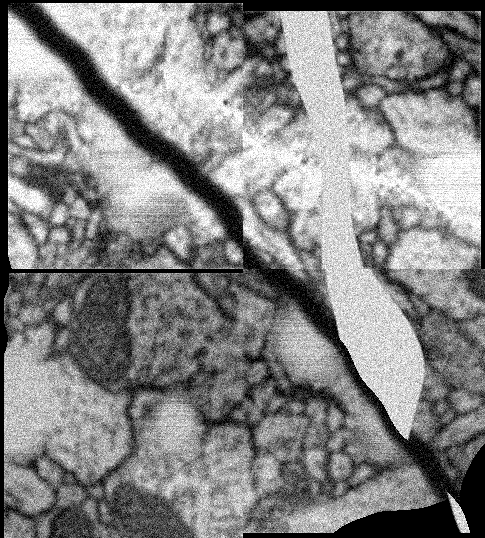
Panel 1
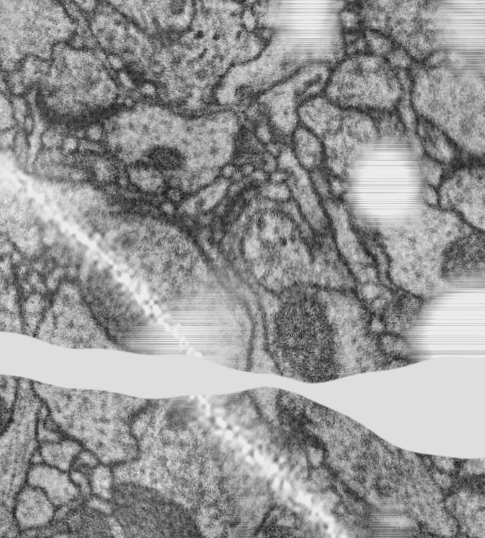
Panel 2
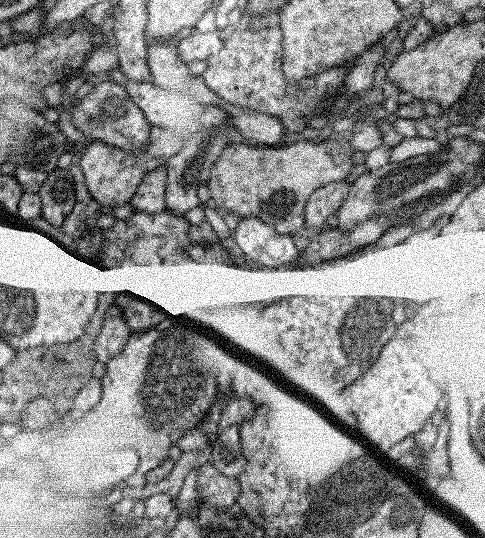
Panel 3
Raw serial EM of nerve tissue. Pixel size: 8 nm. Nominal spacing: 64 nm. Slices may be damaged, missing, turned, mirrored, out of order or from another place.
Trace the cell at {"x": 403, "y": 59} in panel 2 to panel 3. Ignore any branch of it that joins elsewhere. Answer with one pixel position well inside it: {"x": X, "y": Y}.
{"x": 53, "y": 93}

